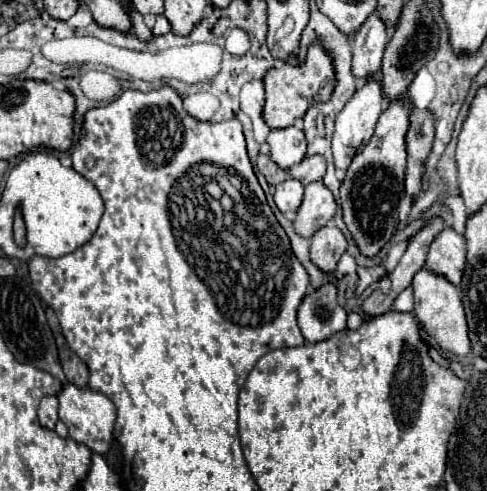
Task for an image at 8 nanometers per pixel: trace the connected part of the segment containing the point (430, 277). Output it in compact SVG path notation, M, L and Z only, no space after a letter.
M425 266L413 276L411 288L415 292L415 310L413 310L413 314L421 320L427 334L431 334L431 338L443 350L449 350L461 364L467 364L467 356L471 354L471 350L469 350L467 320L465 320L463 302L461 302L461 290L455 284L451 284L445 276L435 274L435 272L427 270Z

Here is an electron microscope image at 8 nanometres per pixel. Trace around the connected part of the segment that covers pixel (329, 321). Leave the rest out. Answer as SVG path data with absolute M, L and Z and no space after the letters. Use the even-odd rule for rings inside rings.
M335 284L309 290L297 308L297 324L307 342L321 342L347 328L347 312L337 300Z

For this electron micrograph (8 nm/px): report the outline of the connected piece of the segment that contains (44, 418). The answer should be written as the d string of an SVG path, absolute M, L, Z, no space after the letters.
M45 396L39 404L39 422L41 426L49 428L49 430L55 430L55 424L57 424L57 408L59 408L59 402L57 402L57 396Z

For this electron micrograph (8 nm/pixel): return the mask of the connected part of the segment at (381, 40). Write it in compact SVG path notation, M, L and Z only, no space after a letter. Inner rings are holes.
M373 12L355 32L353 42L353 74L359 80L369 78L369 74L379 72L385 42L387 42L387 26L385 22Z

